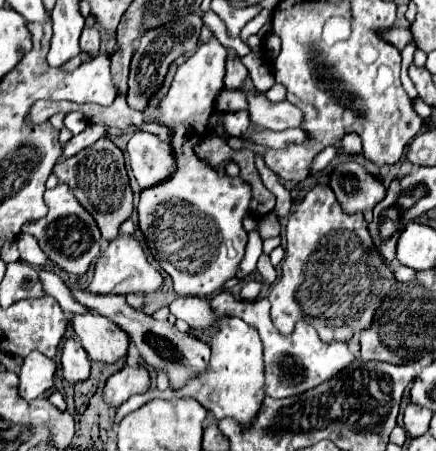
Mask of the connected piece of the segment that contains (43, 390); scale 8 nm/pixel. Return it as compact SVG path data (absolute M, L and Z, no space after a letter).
M31 352L21 366L19 372L19 396L25 400L35 400L47 396L53 388L55 376L55 362L41 352Z

